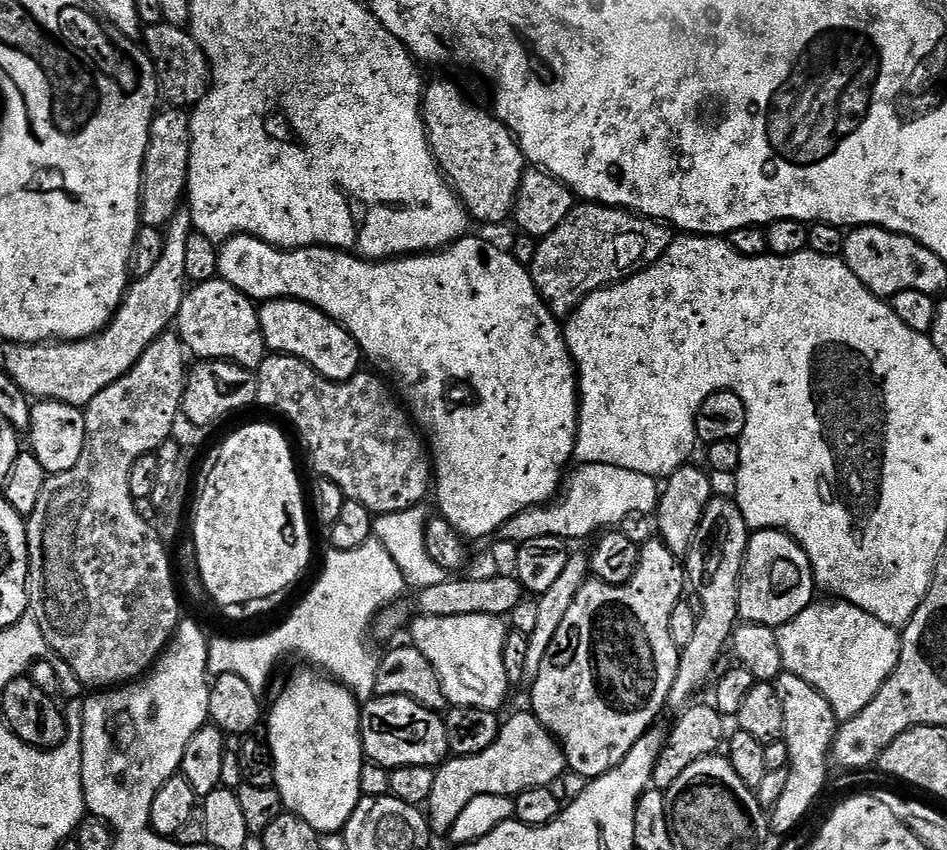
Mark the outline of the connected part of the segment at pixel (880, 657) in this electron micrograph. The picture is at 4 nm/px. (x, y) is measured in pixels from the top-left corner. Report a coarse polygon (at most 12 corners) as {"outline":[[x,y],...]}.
{"outline":[[843,602],[775,631],[783,671],[843,722],[870,706],[902,636]]}

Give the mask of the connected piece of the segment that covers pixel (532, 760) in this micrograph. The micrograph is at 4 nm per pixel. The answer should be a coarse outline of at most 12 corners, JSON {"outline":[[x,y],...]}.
{"outline":[[531,711],[500,725],[482,754],[436,768],[426,805],[451,833],[479,796],[546,788],[564,749]]}

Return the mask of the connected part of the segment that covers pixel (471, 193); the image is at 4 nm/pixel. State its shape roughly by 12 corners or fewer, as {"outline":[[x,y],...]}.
{"outline":[[444,80],[420,101],[428,144],[473,221],[513,215],[524,151]]}

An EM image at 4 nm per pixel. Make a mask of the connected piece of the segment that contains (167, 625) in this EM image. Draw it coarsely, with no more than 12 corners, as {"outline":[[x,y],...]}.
{"outline":[[163,332],[83,409],[28,525],[28,607],[88,690],[143,677],[181,619],[130,470],[190,371]]}

